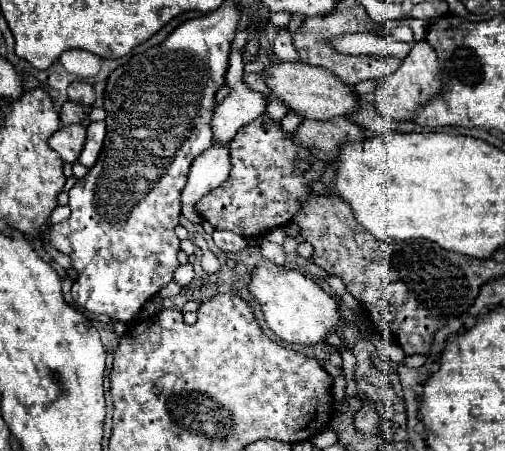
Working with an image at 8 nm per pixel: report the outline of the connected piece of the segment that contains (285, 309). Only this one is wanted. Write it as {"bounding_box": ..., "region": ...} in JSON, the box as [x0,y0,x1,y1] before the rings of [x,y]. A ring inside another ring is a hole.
{"bounding_box":[250,261,340,345],"region":[[[260,261],[252,273],[250,293],[262,305],[268,327],[284,341],[294,345],[316,345],[326,341],[326,337],[340,325],[340,305],[334,297],[322,291],[318,283],[306,275],[280,267],[272,261]]]}

